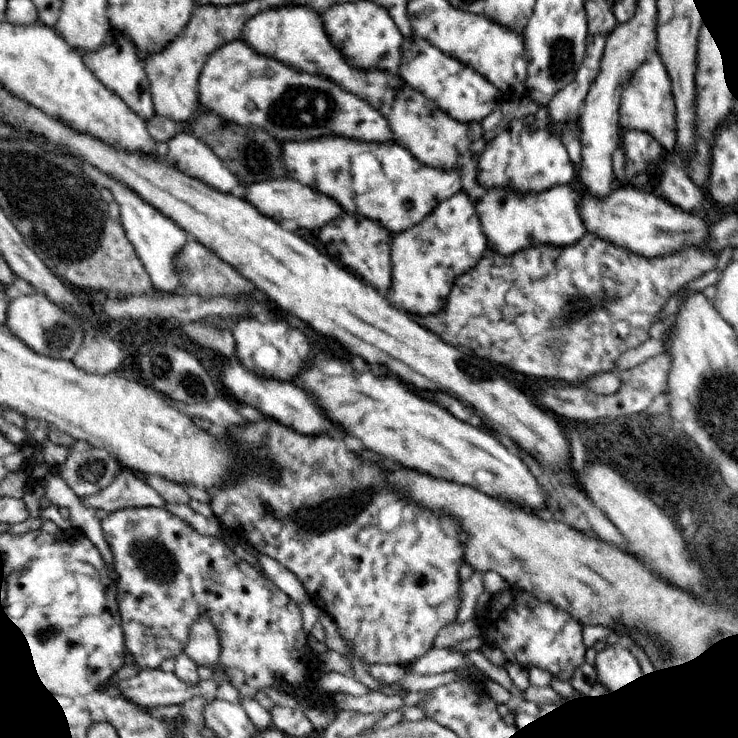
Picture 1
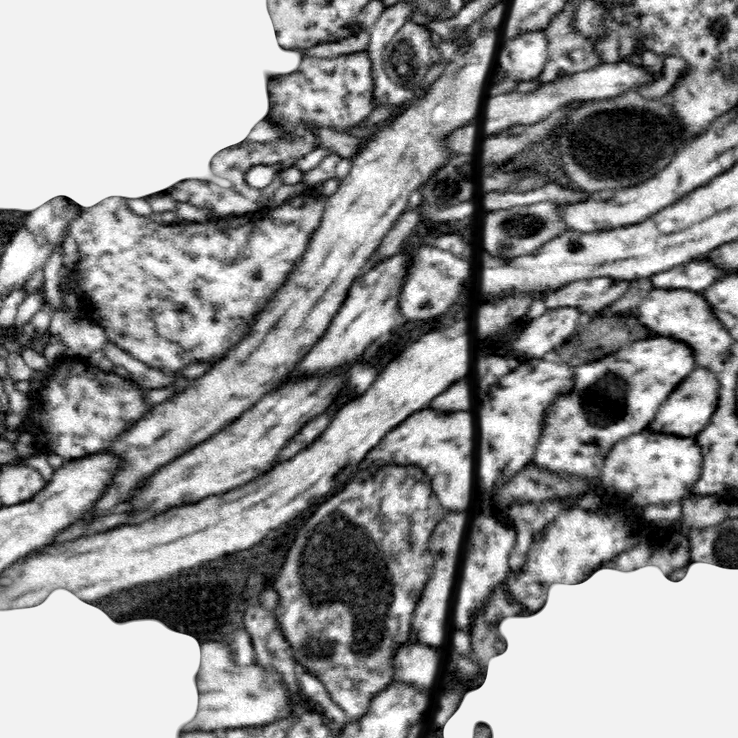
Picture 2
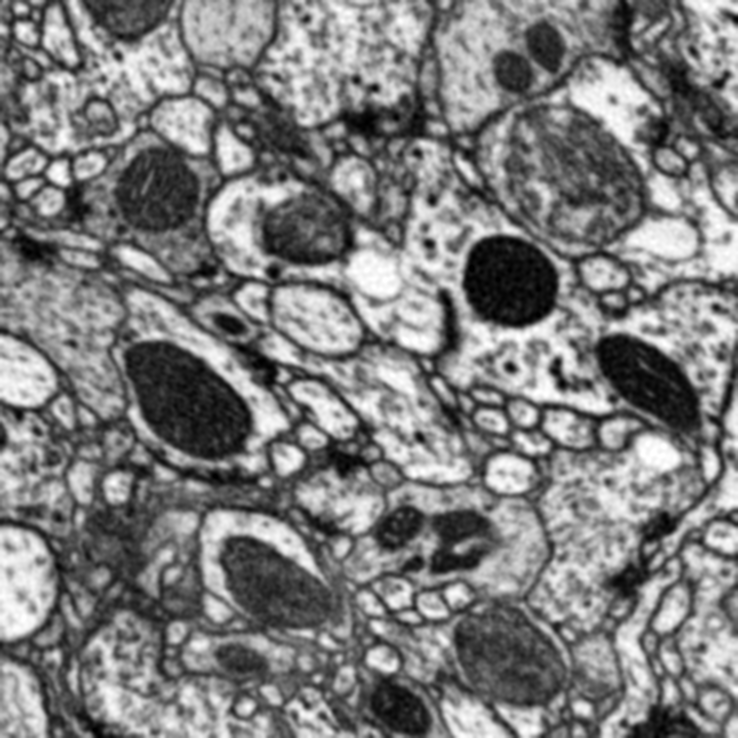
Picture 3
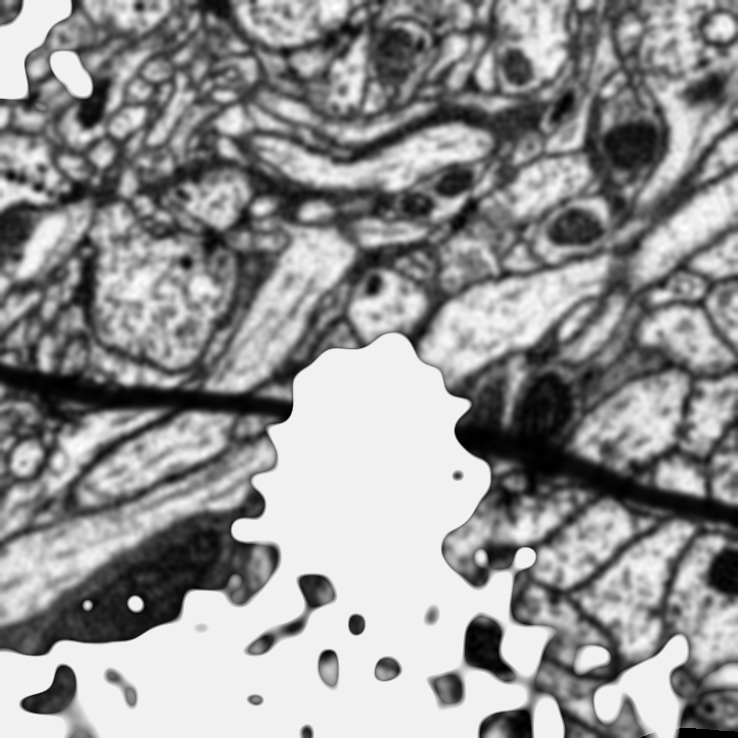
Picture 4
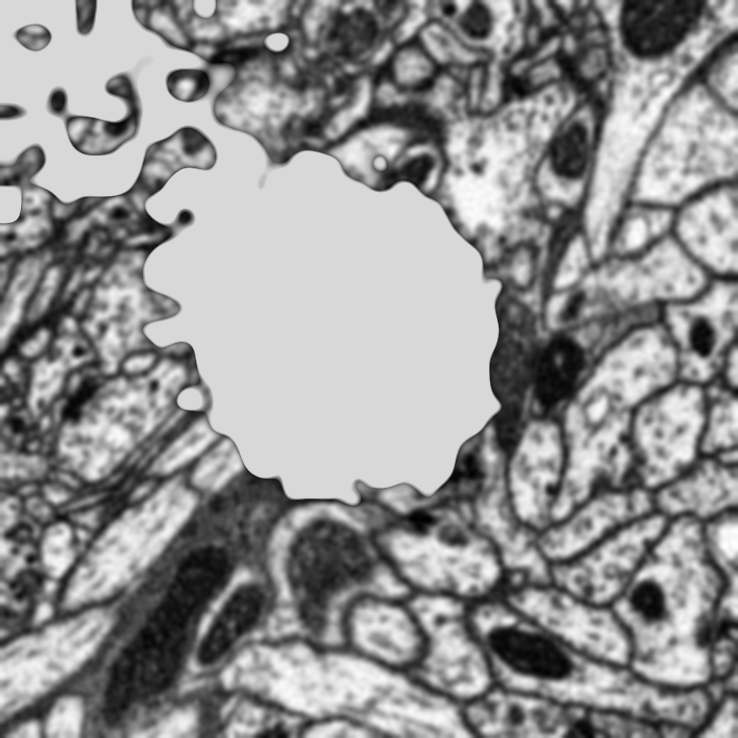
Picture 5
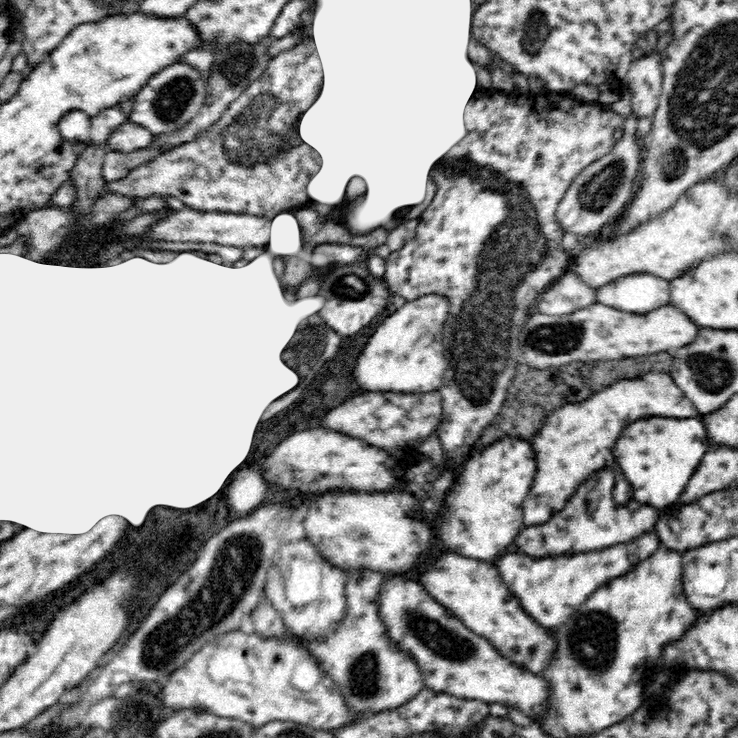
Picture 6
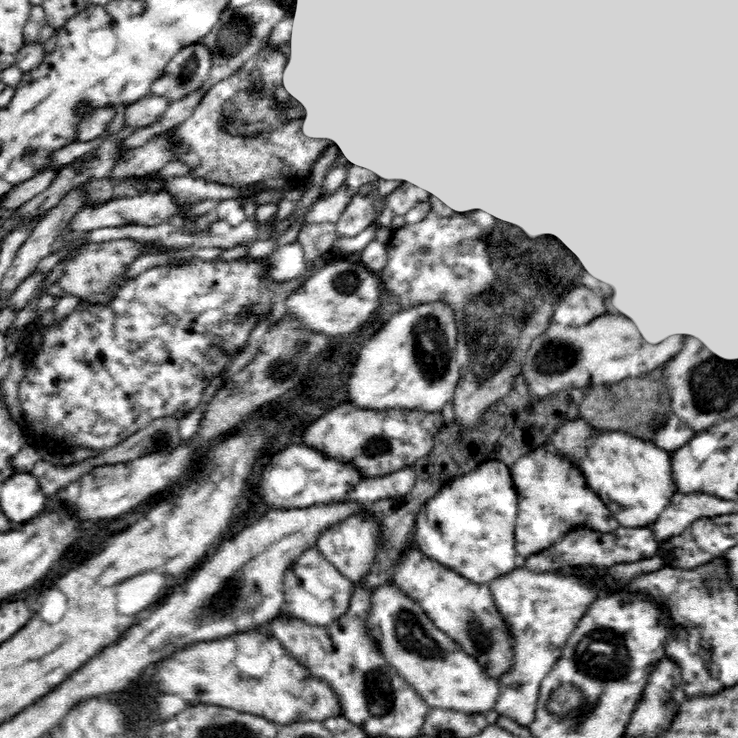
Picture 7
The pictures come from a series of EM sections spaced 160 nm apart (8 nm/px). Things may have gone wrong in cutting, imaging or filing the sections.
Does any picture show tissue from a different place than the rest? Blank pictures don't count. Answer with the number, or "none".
3

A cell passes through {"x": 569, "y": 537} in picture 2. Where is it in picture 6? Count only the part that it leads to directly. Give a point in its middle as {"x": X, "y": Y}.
{"x": 551, "y": 590}

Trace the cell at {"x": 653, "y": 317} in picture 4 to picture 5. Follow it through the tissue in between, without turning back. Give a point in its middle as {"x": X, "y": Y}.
{"x": 665, "y": 272}

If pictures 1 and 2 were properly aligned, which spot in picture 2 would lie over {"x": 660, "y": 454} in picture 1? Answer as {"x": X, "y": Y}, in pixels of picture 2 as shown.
{"x": 203, "y": 603}

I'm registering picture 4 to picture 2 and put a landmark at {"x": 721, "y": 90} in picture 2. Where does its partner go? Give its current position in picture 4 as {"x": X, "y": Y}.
{"x": 727, "y": 89}

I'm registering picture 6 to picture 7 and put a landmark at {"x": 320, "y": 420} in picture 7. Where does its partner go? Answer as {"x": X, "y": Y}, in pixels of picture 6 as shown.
{"x": 317, "y": 417}

